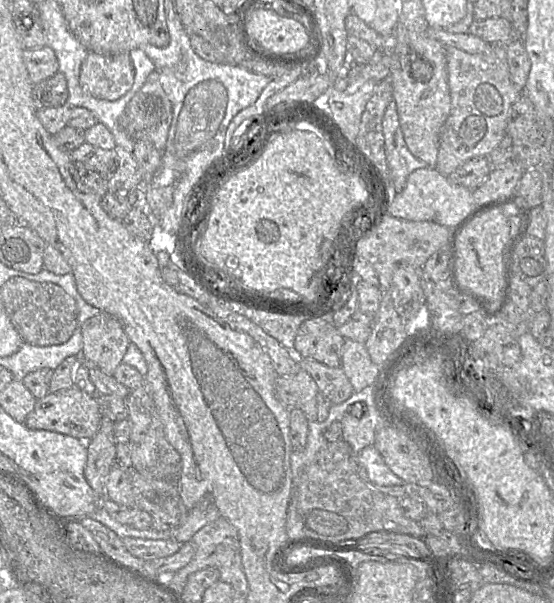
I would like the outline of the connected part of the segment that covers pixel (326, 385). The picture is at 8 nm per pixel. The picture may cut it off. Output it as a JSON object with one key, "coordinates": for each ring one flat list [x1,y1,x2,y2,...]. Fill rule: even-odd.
{"coordinates":[[298,358,298,363,316,382,319,392,332,404,343,403,355,392,342,367,328,367,312,358]]}

